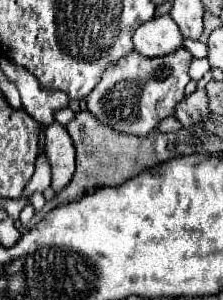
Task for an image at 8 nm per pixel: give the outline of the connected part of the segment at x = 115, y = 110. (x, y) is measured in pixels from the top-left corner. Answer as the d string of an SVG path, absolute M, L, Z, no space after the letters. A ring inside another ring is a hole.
M178 49L170 55L152 59L140 55L138 51L132 51L104 71L102 81L88 95L86 107L118 131L128 131L132 135L148 135L148 131L154 131L160 119L170 117L172 107L180 99L184 99L184 87L190 81L190 61L192 55L186 49Z

